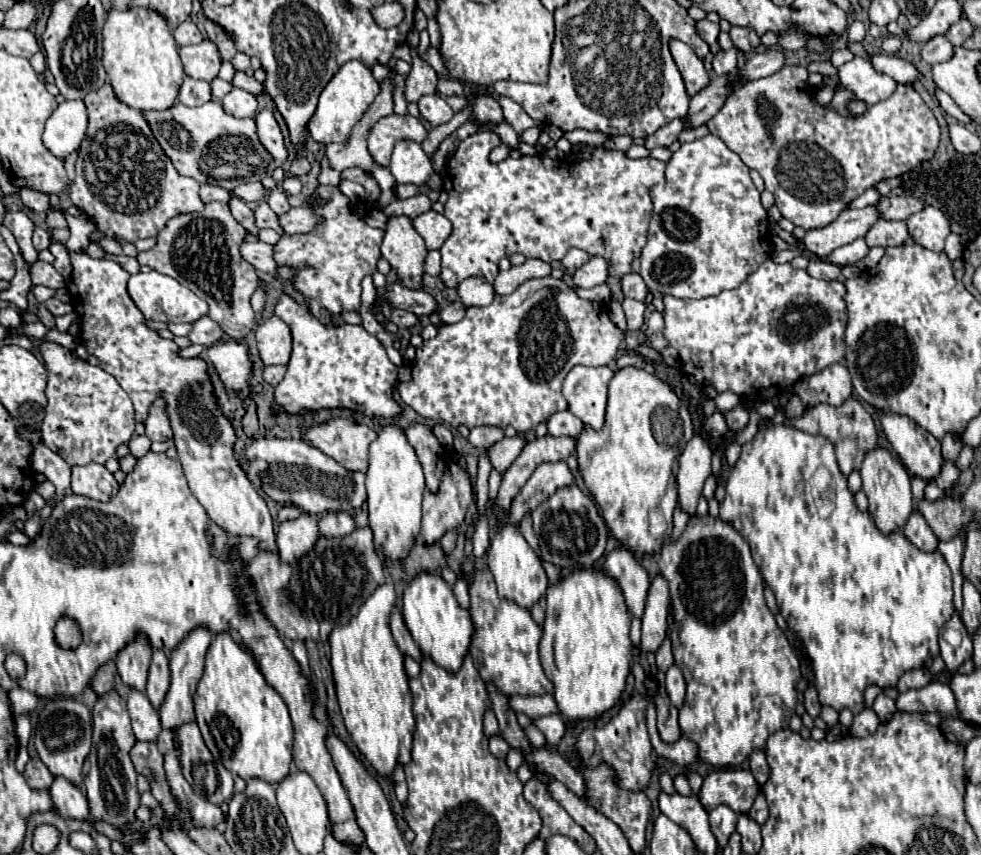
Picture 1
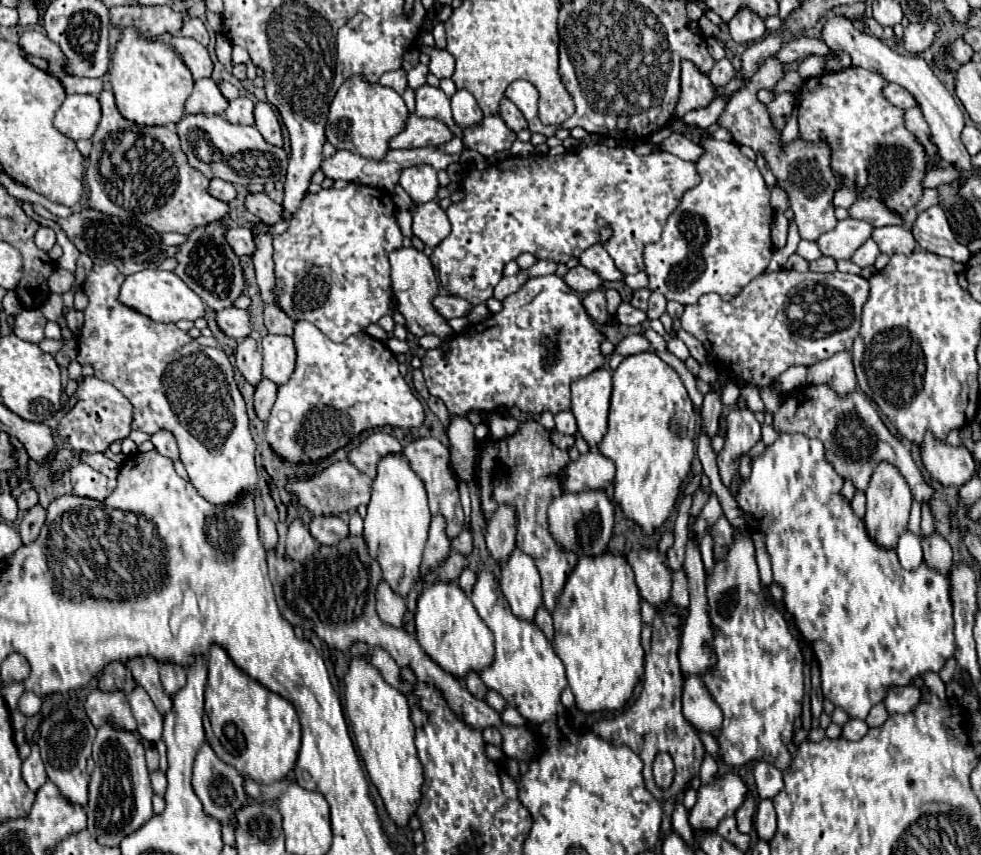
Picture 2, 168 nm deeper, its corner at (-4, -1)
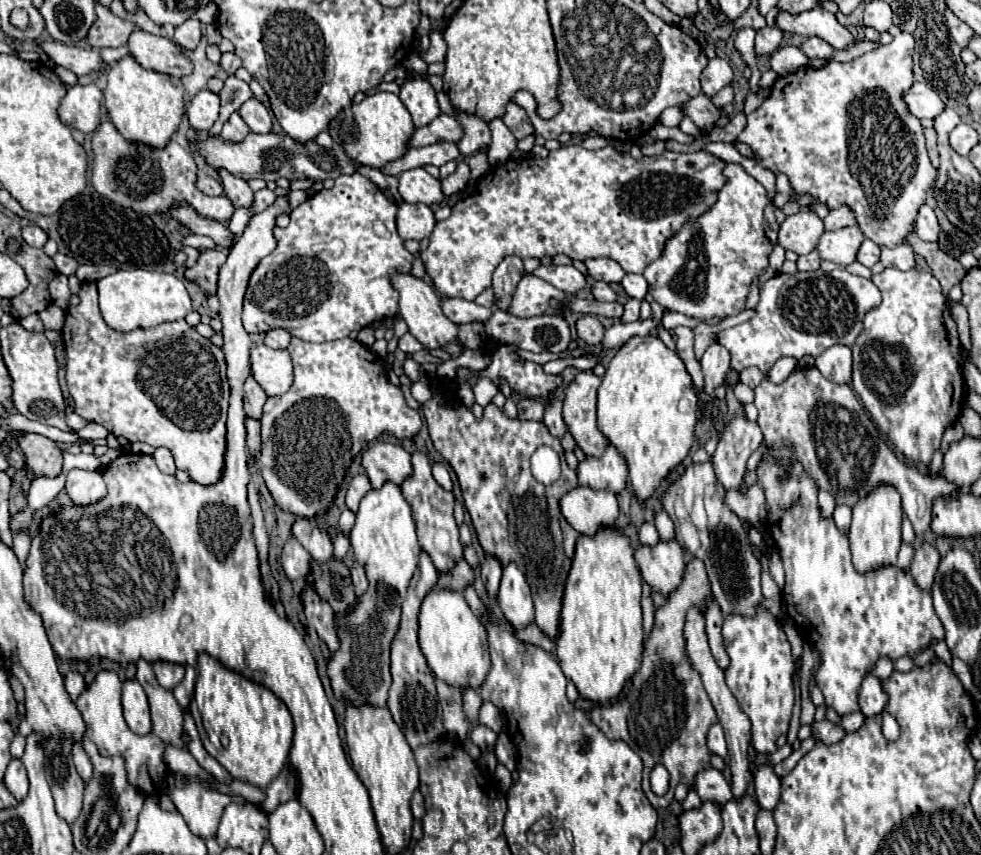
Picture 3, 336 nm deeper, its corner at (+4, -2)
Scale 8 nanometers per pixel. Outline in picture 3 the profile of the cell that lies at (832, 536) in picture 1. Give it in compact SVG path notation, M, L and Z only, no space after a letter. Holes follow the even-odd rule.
M771 452L763 454L763 460L757 468L759 486L765 490L767 508L769 508L769 524L777 524L777 538L775 544L779 548L783 566L785 566L785 588L783 596L787 602L789 616L795 620L797 630L801 632L801 638L821 652L821 666L817 670L817 686L823 690L825 704L833 708L837 714L845 716L851 712L857 712L857 688L863 680L863 676L869 672L869 668L875 666L875 662L881 656L889 656L891 660L897 660L901 656L915 656L919 648L927 648L935 640L943 640L945 632L941 628L941 622L937 620L937 614L933 610L931 594L915 586L915 580L909 572L899 572L895 566L879 568L875 572L859 574L853 568L851 552L849 552L849 540L843 532L837 530L835 522L829 518L825 520L817 506L817 486L809 476L805 476L801 464L795 464L791 468L791 476L787 480L779 480L785 470L775 462Z

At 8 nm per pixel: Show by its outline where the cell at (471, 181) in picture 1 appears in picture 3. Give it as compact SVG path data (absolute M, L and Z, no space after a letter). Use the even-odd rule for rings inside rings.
M567 144L551 150L547 158L527 159L509 159L501 167L491 169L477 184L472 196L467 196L465 202L457 202L451 216L435 226L429 236L429 248L421 252L421 260L439 294L475 300L491 286L491 274L505 256L543 258L563 252L573 260L611 258L619 262L625 272L643 272L653 260L661 258L665 242L679 232L685 222L699 218L717 202L717 192L727 182L723 176L727 162L705 150L691 154L669 152L669 156L661 154L635 160L629 152L617 152L611 146L585 150L579 144Z

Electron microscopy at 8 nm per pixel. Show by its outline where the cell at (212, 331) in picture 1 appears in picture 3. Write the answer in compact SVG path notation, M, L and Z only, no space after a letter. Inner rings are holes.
M353 172L353 174L341 174L337 176L335 180L335 186L331 190L321 190L317 194L313 194L311 198L307 198L303 204L299 204L293 212L291 212L291 222L287 228L279 228L275 226L273 232L279 240L277 248L261 258L261 262L257 264L257 268L253 270L251 278L249 278L249 286L247 286L247 292L245 292L245 306L243 306L243 324L245 324L245 330L249 334L265 334L269 330L275 330L275 328L283 328L287 330L293 338L301 338L301 340L307 340L307 342L329 342L329 340L341 340L341 338L347 338L351 336L353 332L359 332L361 328L365 326L371 326L373 322L381 322L385 318L393 318L397 314L397 300L399 300L399 294L397 290L393 288L391 284L391 276L393 274L409 274L411 272L411 266L413 266L413 256L411 252L405 248L403 240L399 238L397 234L397 226L395 226L395 214L397 214L397 206L387 200L387 196L379 190L377 184L373 184L369 178L361 176L359 172ZM375 222L381 222L385 228L373 228Z

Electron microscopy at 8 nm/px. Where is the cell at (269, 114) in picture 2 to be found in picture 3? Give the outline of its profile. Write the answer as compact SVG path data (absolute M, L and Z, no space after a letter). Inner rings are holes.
M249 98L247 102L243 102L243 106L239 108L239 116L245 120L251 132L265 134L271 130L271 114L257 98Z

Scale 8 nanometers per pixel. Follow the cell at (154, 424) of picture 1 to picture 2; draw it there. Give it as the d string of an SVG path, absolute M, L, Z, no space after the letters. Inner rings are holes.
M167 429L157 431L155 435L151 435L151 441L153 441L155 449L157 449L161 455L165 455L165 457L169 457L169 459L173 459L173 461L179 457L177 441L175 441L175 437L173 437L171 431L167 431Z

